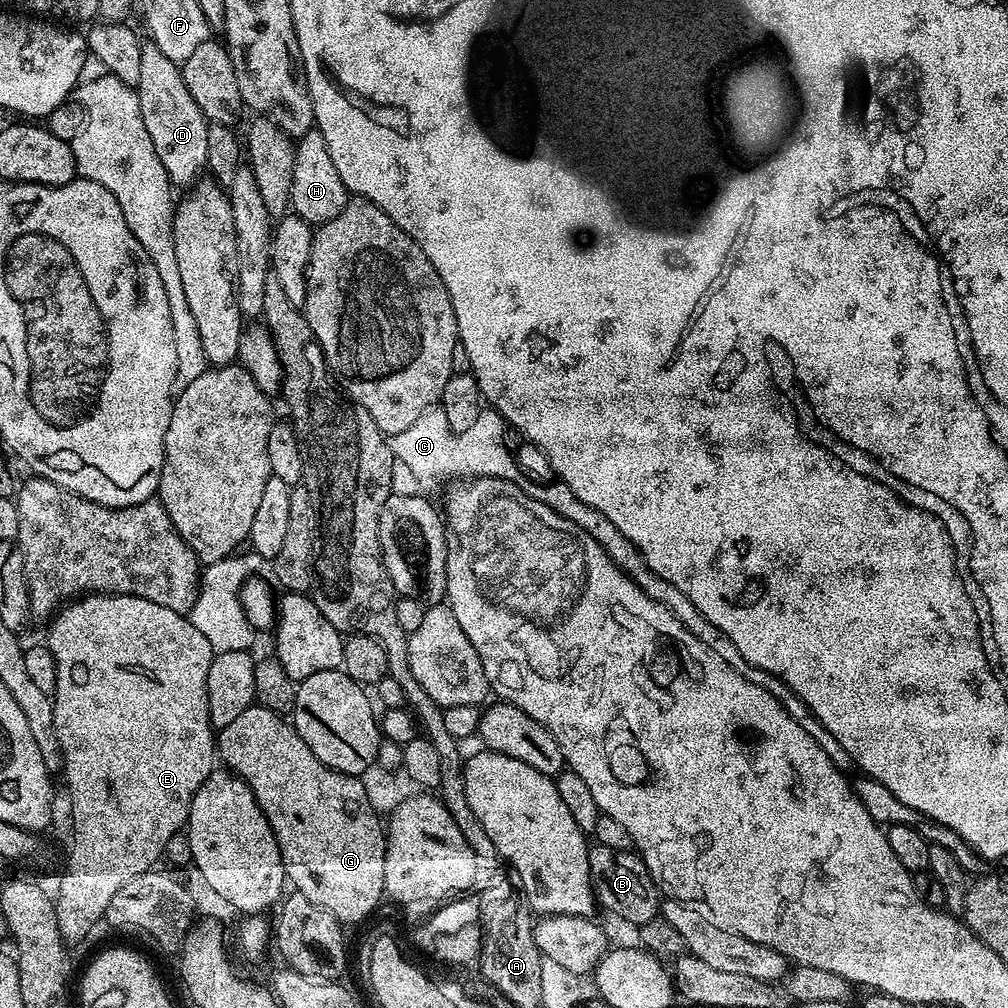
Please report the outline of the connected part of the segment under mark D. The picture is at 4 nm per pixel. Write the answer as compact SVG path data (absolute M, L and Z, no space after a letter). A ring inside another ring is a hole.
M145 43L142 50L142 78L134 87L140 99L142 122L146 122L146 131L150 134L150 142L154 142L154 151L166 168L172 185L184 190L201 179L207 169L206 138L210 122L202 110L198 110L198 102L194 102L190 90L186 90L180 69L181 65L166 58L156 44Z

